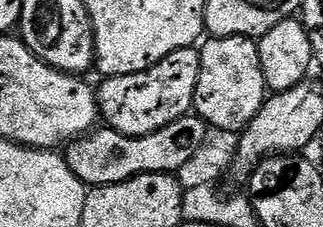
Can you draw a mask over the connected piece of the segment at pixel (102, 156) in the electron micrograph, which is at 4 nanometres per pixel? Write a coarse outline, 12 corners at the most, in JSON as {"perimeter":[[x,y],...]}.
{"perimeter":[[189,114],[145,136],[107,126],[64,161],[92,188],[176,174],[210,137]]}

